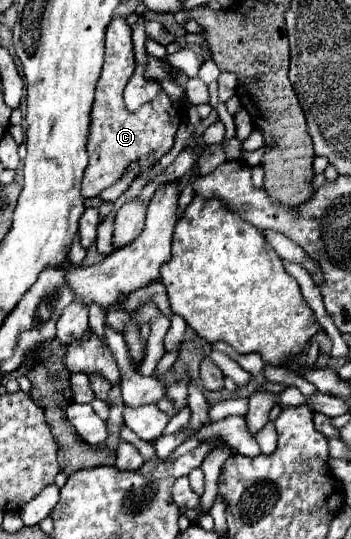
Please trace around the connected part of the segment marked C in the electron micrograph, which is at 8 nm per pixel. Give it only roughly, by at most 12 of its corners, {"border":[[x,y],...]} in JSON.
{"border":[[112,18],[96,86],[84,198],[132,160],[150,168],[172,148],[164,92],[134,114],[122,90],[134,70],[130,28]]}

